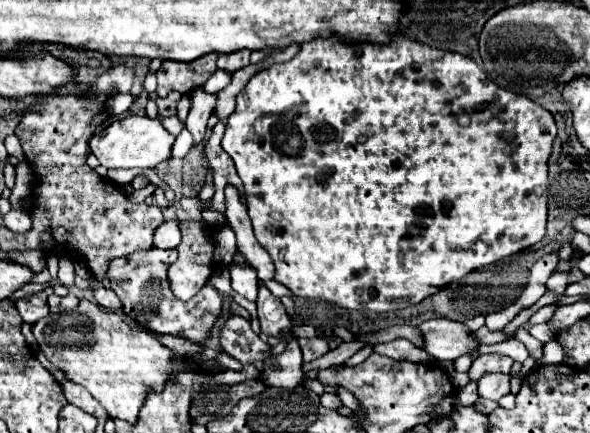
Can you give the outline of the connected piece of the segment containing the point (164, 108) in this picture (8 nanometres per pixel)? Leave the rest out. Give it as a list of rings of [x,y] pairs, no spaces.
[[[171,92],[167,98],[157,98],[157,106],[159,106],[159,116],[175,116],[175,108],[177,108],[177,102],[181,100],[183,94],[179,92]]]

